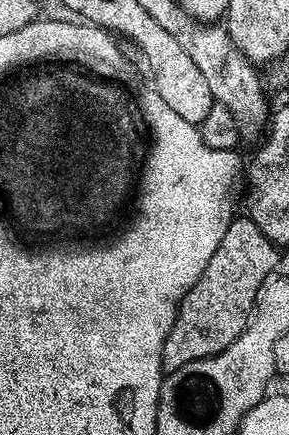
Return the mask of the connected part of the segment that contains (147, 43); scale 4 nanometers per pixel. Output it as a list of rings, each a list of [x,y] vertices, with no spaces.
[[[154,19],[149,23],[149,27],[135,27],[135,29],[123,27],[121,33],[133,35],[137,41],[141,41],[143,50],[148,55],[147,61],[153,65],[153,71],[155,71],[154,81],[162,93],[161,105],[176,119],[200,126],[209,115],[209,109],[215,106],[215,102],[205,77],[201,76],[201,71],[197,69],[197,65],[193,64],[193,59],[185,53],[185,49]]]

